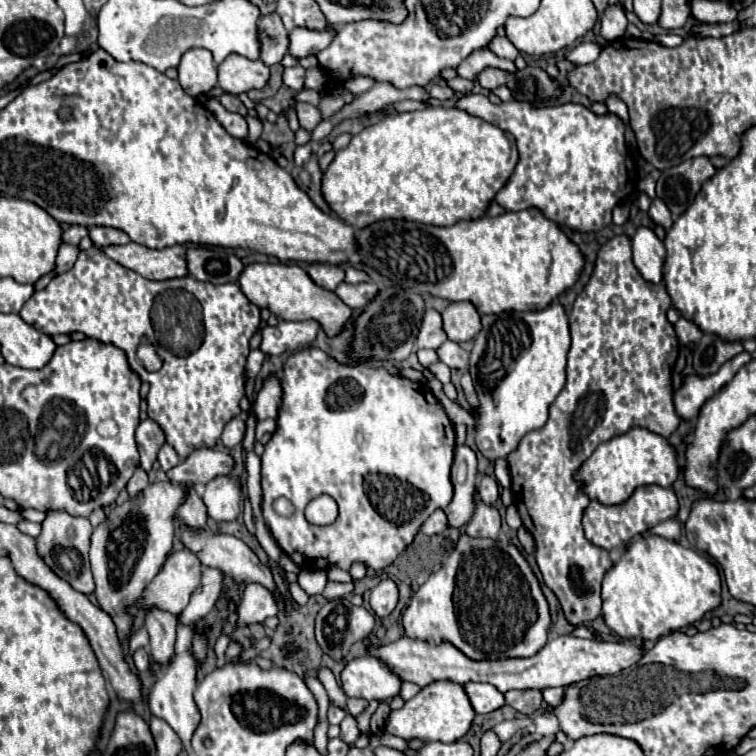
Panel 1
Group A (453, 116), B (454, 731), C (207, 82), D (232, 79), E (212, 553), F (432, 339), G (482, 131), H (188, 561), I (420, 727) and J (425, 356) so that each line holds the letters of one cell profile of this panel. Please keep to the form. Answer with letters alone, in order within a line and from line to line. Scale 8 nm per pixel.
A G
B I
C
D
E
F
H
J

